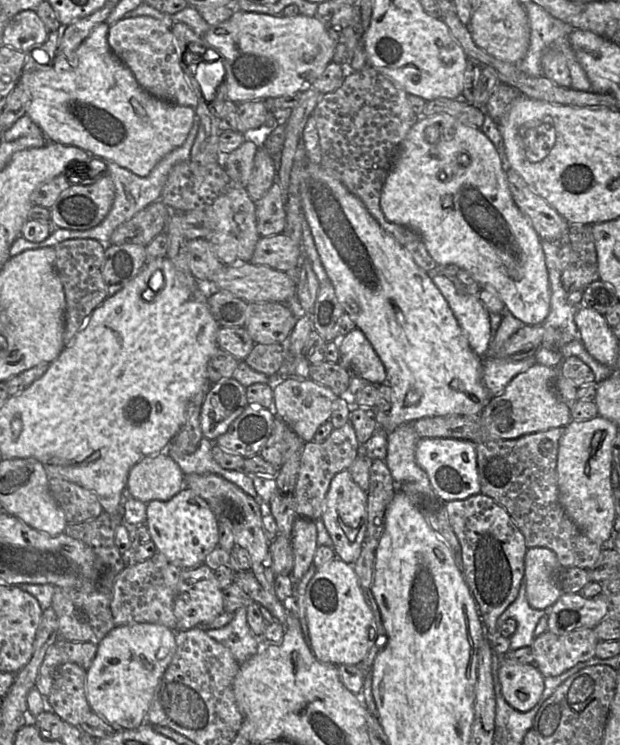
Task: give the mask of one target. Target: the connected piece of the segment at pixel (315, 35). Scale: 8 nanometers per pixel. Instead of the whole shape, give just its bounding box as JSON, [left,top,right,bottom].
[203,10,338,104]

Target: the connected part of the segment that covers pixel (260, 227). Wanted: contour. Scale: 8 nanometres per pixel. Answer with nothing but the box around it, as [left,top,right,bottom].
[255,182,286,237]

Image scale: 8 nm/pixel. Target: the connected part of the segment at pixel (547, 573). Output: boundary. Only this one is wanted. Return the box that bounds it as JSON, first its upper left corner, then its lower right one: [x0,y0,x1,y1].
[524,547,563,608]

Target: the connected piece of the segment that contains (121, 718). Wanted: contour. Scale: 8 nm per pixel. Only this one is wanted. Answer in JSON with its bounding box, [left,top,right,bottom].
[86,623,176,729]

